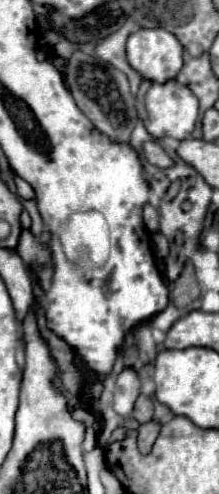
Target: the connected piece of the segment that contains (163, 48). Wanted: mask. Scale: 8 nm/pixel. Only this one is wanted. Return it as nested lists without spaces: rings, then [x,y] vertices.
[[[139,29],[127,39],[127,61],[147,81],[165,83],[183,67],[183,47],[165,29]]]

